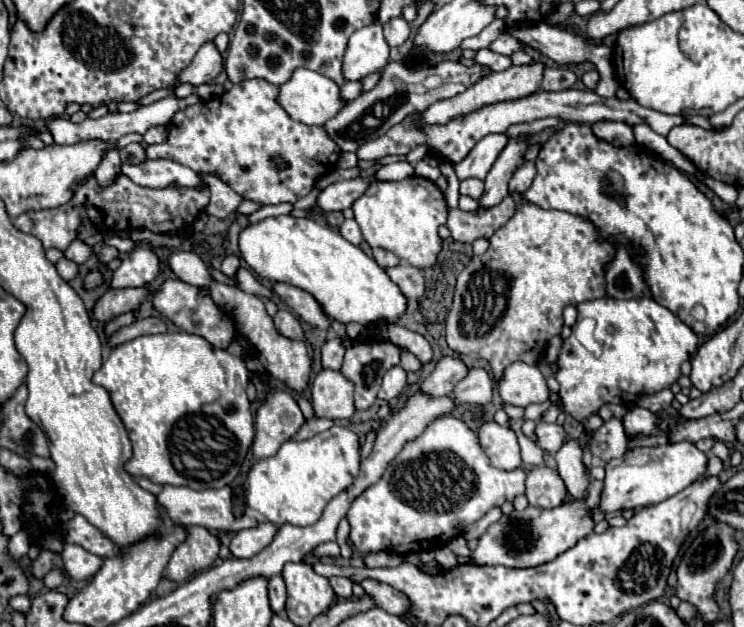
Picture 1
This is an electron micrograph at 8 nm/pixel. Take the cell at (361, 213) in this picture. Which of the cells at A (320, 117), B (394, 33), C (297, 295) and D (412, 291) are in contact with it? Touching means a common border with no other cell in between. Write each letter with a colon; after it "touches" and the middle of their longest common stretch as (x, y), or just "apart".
A: apart
B: apart
C: apart
D: touches (412, 265)

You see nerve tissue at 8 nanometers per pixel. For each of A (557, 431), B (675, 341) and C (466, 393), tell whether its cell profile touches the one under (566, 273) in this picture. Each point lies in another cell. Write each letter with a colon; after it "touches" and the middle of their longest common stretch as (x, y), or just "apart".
A: apart
B: touches (590, 299)
C: touches (492, 377)

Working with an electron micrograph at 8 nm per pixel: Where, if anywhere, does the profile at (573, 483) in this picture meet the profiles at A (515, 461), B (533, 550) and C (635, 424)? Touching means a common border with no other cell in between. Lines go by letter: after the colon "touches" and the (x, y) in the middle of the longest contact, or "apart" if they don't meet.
A: apart
B: touches (585, 491)
C: apart

